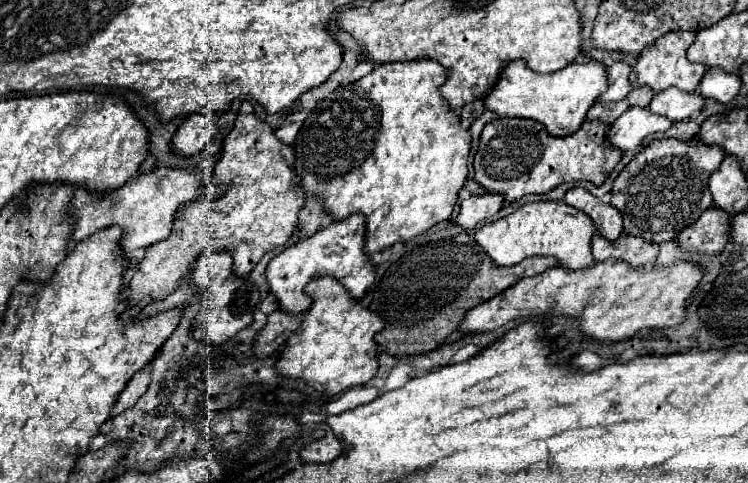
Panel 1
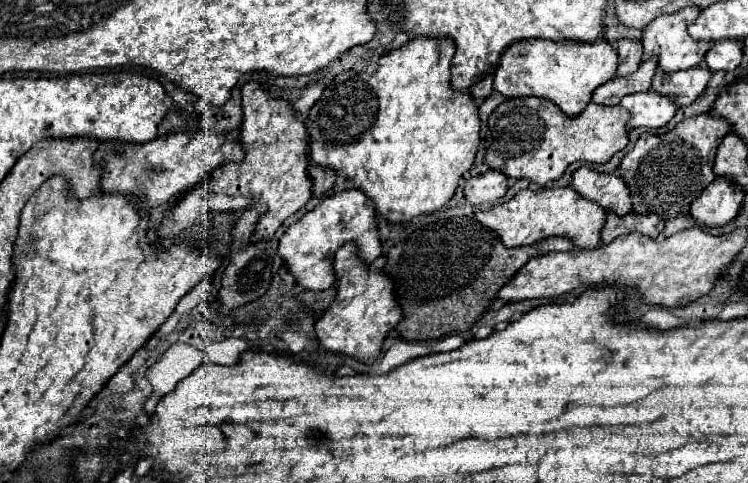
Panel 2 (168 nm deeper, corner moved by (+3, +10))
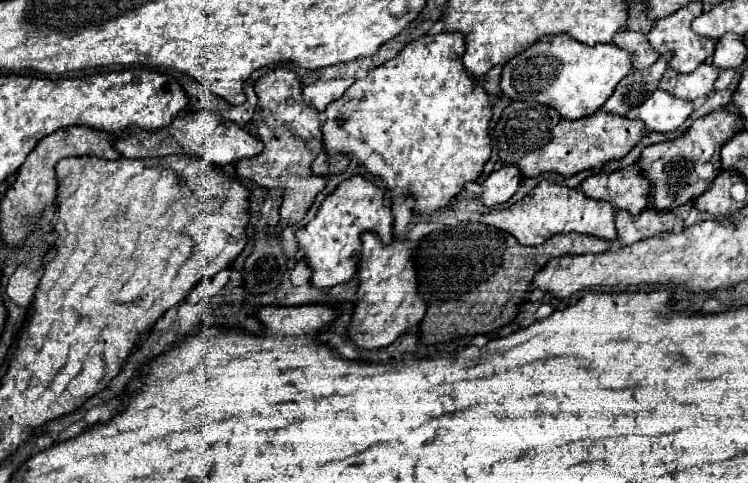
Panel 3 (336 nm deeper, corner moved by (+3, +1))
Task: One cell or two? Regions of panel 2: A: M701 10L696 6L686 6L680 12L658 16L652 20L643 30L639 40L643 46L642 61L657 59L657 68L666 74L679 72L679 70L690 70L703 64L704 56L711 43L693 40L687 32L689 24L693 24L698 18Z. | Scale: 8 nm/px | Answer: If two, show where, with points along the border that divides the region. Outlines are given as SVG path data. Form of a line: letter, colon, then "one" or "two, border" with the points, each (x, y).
A: one

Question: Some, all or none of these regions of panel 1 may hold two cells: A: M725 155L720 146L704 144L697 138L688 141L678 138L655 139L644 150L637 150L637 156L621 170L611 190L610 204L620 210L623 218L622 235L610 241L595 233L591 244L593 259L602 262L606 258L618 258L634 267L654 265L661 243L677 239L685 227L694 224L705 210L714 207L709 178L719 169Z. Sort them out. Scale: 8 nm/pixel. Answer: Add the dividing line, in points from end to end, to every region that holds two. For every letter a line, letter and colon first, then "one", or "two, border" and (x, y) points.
A: two, border (622, 233), (638, 235), (659, 245)

